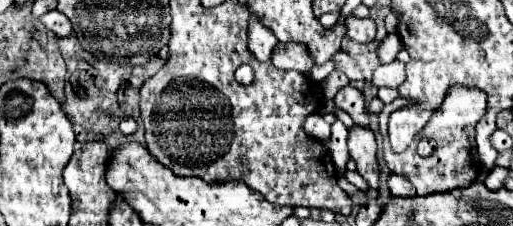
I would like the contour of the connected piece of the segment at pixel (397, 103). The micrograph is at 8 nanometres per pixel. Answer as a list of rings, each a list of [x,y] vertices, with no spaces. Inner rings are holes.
[[[451,86],[443,98],[443,104],[433,112],[433,116],[429,118],[429,122],[425,124],[425,128],[419,132],[419,136],[415,138],[415,142],[401,154],[395,154],[391,150],[389,144],[389,134],[387,134],[387,122],[391,112],[403,108],[407,104],[407,100],[397,98],[391,104],[385,104],[383,110],[379,112],[379,128],[383,134],[383,142],[385,142],[385,160],[391,172],[405,176],[409,182],[413,182],[413,186],[417,188],[417,196],[429,196],[429,194],[437,194],[437,192],[451,192],[455,188],[467,188],[469,184],[473,184],[477,180],[481,162],[477,156],[477,144],[475,144],[475,124],[483,118],[485,108],[487,108],[487,96],[485,92],[477,90],[477,88],[467,88],[467,86]],[[421,138],[433,138],[437,140],[437,152],[429,158],[423,158],[417,154],[417,140]]]

